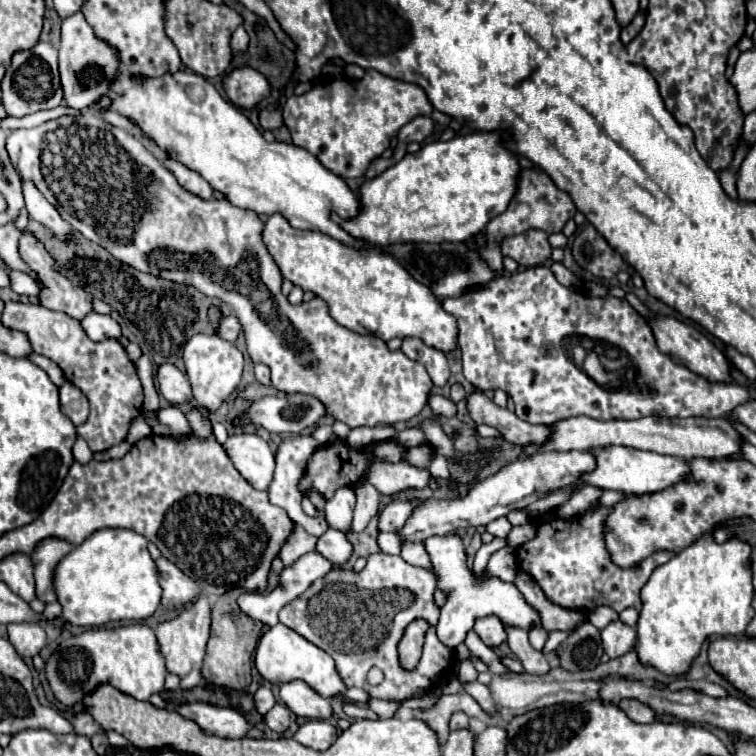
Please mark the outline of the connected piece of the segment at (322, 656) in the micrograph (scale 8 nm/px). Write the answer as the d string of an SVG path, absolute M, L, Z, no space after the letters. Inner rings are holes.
M281 622L277 626L269 628L261 636L257 652L255 652L255 666L261 672L261 676L269 682L281 684L281 682L291 682L291 680L303 680L315 692L319 692L323 698L345 694L345 690L347 690L335 670L335 660L325 650L317 648L315 644L311 644L301 634L297 634L295 630L287 628Z

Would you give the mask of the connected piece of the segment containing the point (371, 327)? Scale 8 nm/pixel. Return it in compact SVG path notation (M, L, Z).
M273 214L267 218L265 228L263 228L263 242L277 262L281 274L285 280L291 280L295 286L303 290L311 290L315 296L327 302L329 314L335 322L341 326L357 332L357 334L373 334L381 340L391 340L395 336L405 338L421 338L427 346L433 346L437 350L449 352L457 344L457 324L451 314L447 314L437 302L437 298L431 294L431 290L417 280L411 278L411 274L389 254L379 252L377 248L373 250L355 250L339 240L325 236L321 232L309 232L309 230L295 230L289 226L289 222L281 214Z

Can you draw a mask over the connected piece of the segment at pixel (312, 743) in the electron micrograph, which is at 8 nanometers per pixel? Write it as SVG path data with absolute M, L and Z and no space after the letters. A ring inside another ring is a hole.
M311 720L299 726L295 740L313 750L327 750L337 740L337 728L329 720Z

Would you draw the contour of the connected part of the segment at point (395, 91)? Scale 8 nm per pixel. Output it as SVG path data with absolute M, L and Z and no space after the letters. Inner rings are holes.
M367 70L361 80L343 80L339 86L335 86L335 80L329 82L331 86L323 86L323 82L319 80L301 98L287 100L283 106L283 118L285 118L285 126L291 132L293 144L315 154L325 168L329 168L331 172L343 178L363 176L369 162L381 156L389 148L389 140L397 136L403 124L407 124L413 116L419 114L429 116L433 112L433 104L429 102L421 86L383 76L377 70ZM389 82L393 82L395 86L391 88ZM339 112L343 114L349 112L353 116L349 124L343 126L347 128L345 136L335 140L333 136L339 126L337 122Z

